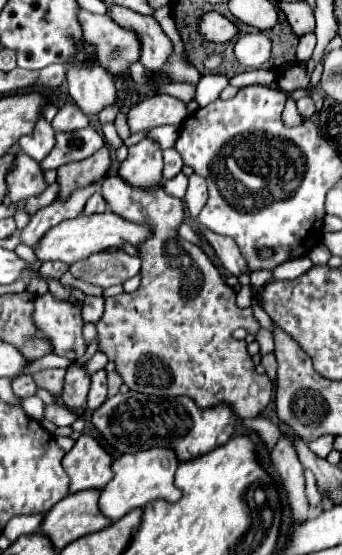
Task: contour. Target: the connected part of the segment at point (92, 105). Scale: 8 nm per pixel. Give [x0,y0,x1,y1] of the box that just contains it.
[67,60,117,114]

